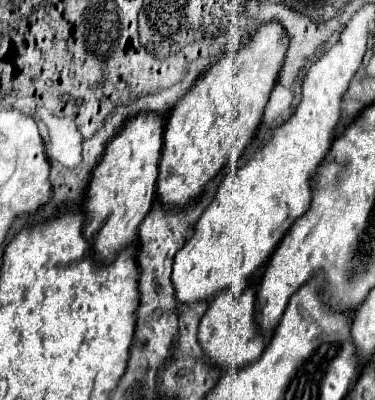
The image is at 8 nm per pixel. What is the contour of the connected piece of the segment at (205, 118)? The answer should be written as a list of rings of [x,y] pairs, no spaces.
[[[267,22],[243,48],[217,60],[177,102],[165,126],[165,144],[159,162],[157,196],[163,204],[183,208],[205,190],[207,182],[215,178],[229,160],[245,152],[257,132],[287,48],[287,30],[283,30],[279,22]]]

